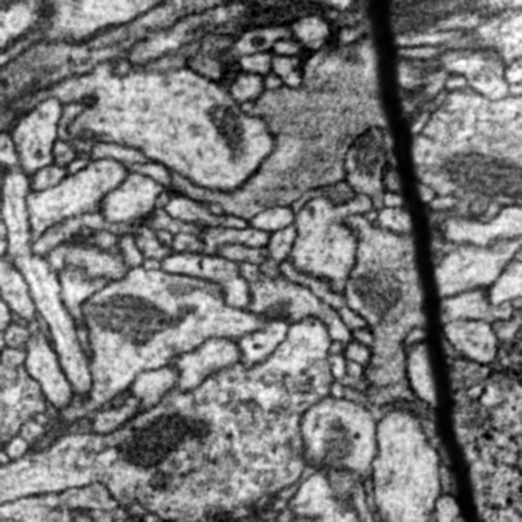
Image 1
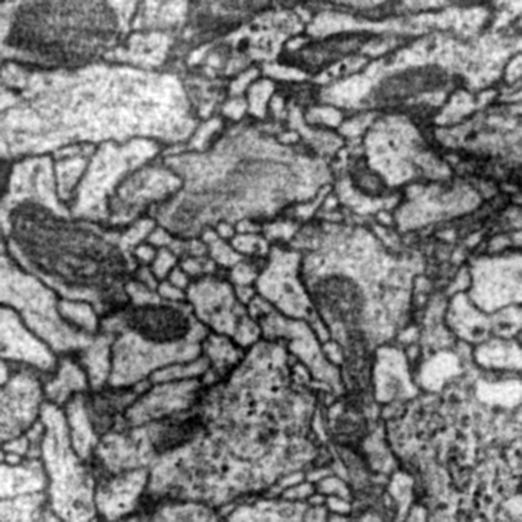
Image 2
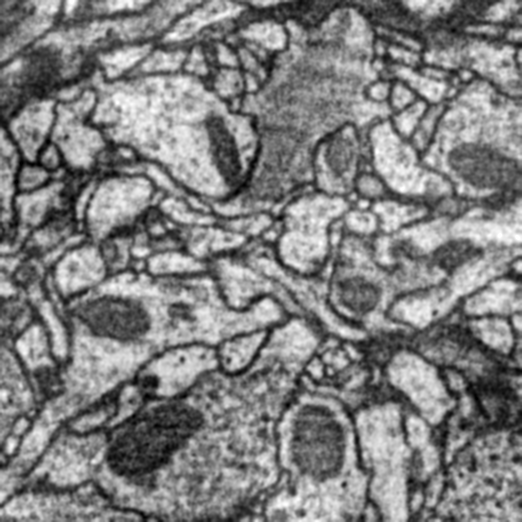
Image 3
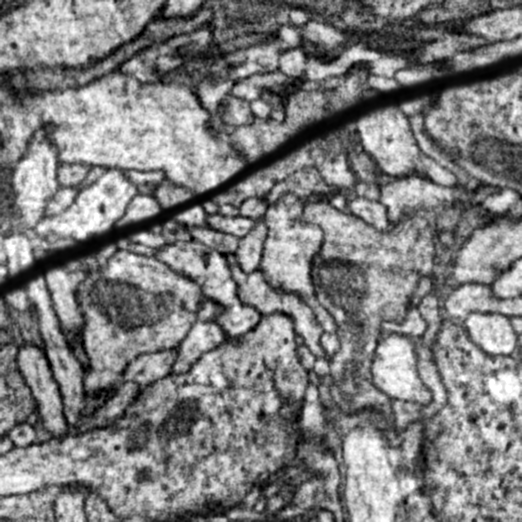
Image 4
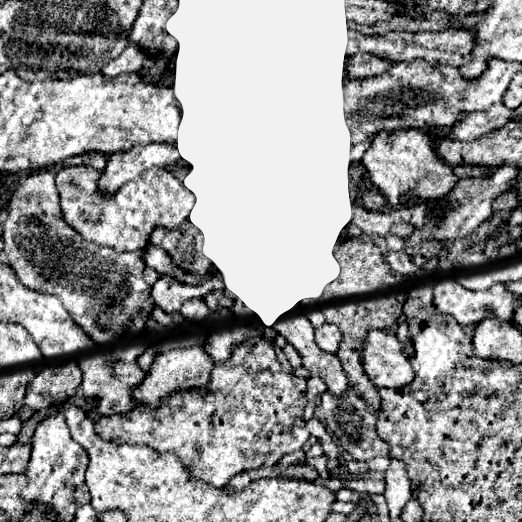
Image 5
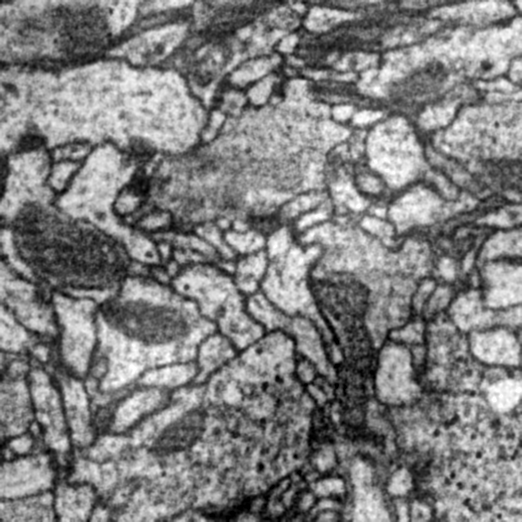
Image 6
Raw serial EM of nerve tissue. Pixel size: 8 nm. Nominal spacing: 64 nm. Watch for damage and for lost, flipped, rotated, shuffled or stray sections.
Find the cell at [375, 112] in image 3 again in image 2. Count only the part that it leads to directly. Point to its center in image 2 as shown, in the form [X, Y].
[248, 174]

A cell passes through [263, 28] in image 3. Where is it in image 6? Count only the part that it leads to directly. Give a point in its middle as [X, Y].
[290, 45]

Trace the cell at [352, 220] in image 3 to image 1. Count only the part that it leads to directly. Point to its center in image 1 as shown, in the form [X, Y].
[399, 220]

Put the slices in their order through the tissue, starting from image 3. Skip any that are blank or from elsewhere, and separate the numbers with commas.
3, 1, 4, 6, 2, 5

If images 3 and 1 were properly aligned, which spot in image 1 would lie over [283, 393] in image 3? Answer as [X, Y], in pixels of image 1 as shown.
[303, 389]

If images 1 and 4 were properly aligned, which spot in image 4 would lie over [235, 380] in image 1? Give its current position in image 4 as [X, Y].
[214, 368]

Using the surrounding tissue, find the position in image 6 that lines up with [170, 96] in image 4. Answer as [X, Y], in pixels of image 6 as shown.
[164, 81]

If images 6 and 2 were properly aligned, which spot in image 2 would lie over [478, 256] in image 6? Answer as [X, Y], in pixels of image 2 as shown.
[478, 256]

